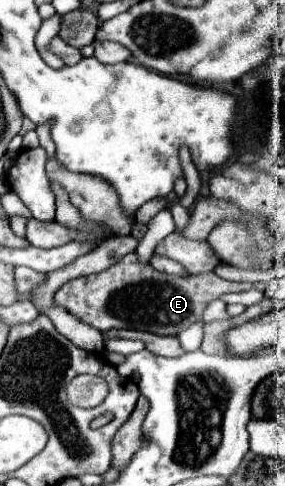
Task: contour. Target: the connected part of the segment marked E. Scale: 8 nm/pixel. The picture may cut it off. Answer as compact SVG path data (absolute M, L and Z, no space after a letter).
M129 253L99 275L79 277L65 283L55 295L55 305L99 331L139 329L159 335L179 335L183 329L187 329L187 325L193 325L199 321L199 317L203 317L209 301L223 293L239 293L253 287L253 283L227 281L215 273L189 277L159 273L149 265L139 265L135 253Z

